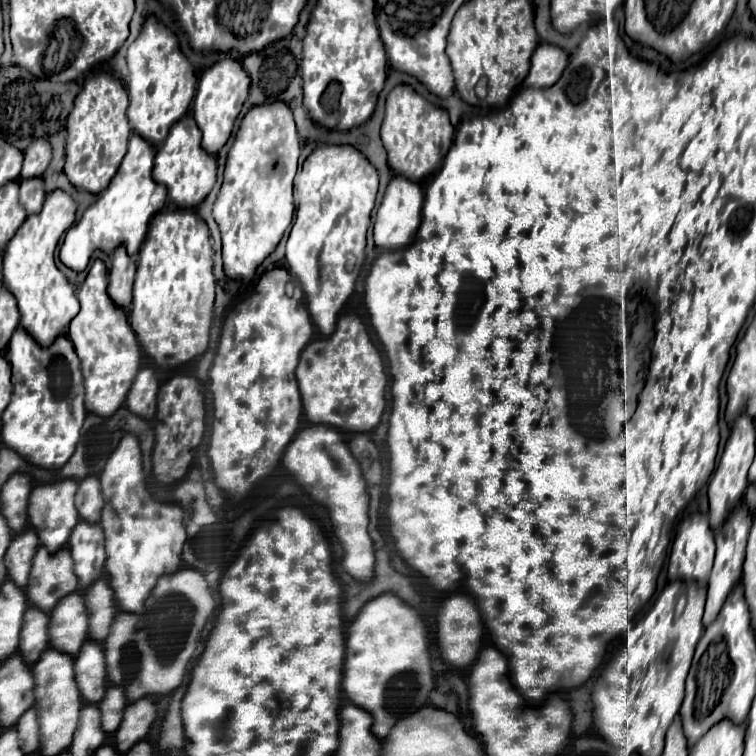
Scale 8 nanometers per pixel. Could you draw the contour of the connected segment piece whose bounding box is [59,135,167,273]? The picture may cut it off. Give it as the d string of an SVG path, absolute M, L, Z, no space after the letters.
M133 135L129 139L129 151L105 193L101 193L97 201L85 209L79 223L75 223L67 231L59 253L59 259L65 267L75 273L85 271L89 259L97 249L105 255L113 255L113 251L123 245L127 249L127 255L135 257L139 253L151 219L165 207L167 201L167 187L153 179L153 159L155 147L139 135Z

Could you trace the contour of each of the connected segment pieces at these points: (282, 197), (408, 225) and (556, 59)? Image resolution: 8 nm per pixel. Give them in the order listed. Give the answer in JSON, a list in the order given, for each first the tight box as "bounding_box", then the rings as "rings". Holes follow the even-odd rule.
[{"bounding_box":[213,103,301,283],"rings":[[[287,103],[257,105],[245,115],[229,151],[225,181],[213,205],[213,217],[223,241],[223,271],[229,279],[249,283],[291,225],[295,211],[293,177],[301,152],[297,131],[293,133],[293,129],[295,121]],[[281,127],[291,127],[291,137],[281,135]]]},{"bounding_box":[373,175,423,251],"rings":[[[395,175],[385,191],[385,197],[381,201],[381,207],[375,215],[375,227],[373,227],[373,239],[375,245],[383,251],[397,251],[399,247],[407,247],[413,237],[417,235],[419,223],[421,223],[421,209],[423,209],[423,189],[419,183],[411,183],[409,179],[403,179],[401,175]]]},{"bounding_box":[525,43,569,89],"rings":[[[541,43],[531,57],[531,69],[525,79],[525,87],[543,89],[555,85],[559,81],[559,75],[565,71],[567,63],[569,55],[563,49]]]}]

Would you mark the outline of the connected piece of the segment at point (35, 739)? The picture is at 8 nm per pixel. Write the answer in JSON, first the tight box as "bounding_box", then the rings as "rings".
{"bounding_box":[17,709,39,755],"rings":[[[29,709],[17,723],[17,735],[19,745],[25,755],[33,755],[39,751],[39,723],[37,723],[37,711]]]}

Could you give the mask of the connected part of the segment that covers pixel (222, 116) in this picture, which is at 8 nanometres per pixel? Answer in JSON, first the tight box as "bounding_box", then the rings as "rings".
{"bounding_box":[193,55,249,155],"rings":[[[225,55],[219,63],[215,63],[213,67],[209,67],[201,79],[199,79],[199,87],[197,87],[197,95],[193,101],[193,119],[197,123],[197,127],[203,133],[203,149],[209,155],[217,155],[221,151],[221,147],[229,141],[231,133],[233,133],[233,125],[237,115],[243,109],[243,103],[247,101],[249,95],[249,79],[245,69],[241,67],[241,63],[237,59],[233,59],[231,55]]]}

